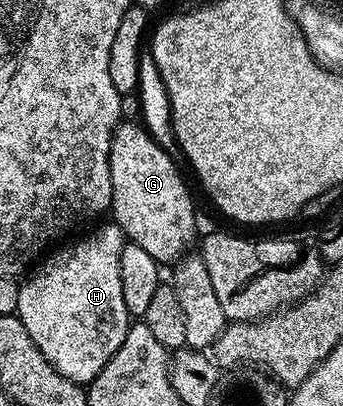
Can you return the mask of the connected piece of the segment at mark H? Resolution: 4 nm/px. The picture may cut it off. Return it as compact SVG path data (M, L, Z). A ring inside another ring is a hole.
M108 221L105 227L82 236L77 243L65 242L60 245L65 247L57 246L43 260L44 268L37 275L29 274L20 283L16 314L20 316L22 325L26 325L30 341L38 345L42 357L46 357L46 361L50 361L50 365L54 365L54 369L58 369L62 377L81 385L91 383L94 377L98 377L98 373L102 373L106 361L110 361L110 357L118 353L118 345L122 345L130 326L126 301L122 301L120 268L120 254L125 242L124 230L114 221Z

